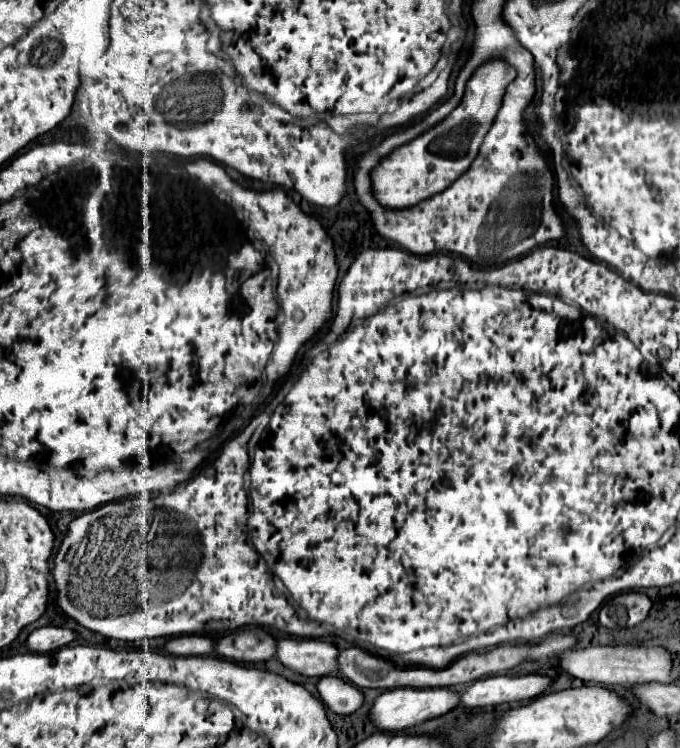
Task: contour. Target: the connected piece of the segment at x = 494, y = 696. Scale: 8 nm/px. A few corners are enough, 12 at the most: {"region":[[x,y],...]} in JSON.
{"region":[[540,674],[480,678],[460,696],[464,706],[498,706],[540,696]]}

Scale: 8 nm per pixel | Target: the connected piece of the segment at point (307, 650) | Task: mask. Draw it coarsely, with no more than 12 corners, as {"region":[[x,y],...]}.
{"region":[[280,638],[276,658],[302,676],[336,670],[324,640]]}

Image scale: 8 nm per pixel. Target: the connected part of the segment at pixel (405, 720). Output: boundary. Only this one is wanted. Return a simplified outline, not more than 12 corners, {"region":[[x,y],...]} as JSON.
{"region":[[386,690],[368,720],[382,732],[400,732],[446,714],[458,692]]}

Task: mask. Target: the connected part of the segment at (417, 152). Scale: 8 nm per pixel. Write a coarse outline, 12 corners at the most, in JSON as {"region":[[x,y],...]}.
{"region":[[484,64],[462,104],[372,170],[376,198],[408,208],[478,154],[514,78]]}

